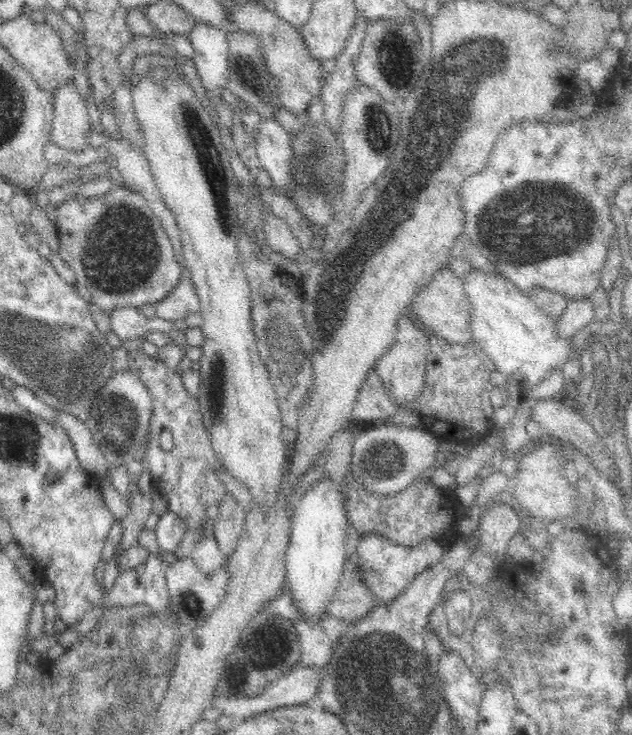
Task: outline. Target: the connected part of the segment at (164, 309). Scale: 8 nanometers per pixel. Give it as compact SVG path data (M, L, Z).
M180 278L168 296L151 304L153 316L182 324L189 315L199 313L199 298L192 284L191 280Z

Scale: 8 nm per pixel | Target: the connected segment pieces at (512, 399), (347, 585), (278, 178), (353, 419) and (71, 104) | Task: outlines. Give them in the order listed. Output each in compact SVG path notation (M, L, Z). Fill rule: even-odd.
M473 268L461 280L469 302L468 329L472 333L472 342L492 361L494 372L499 372L507 380L505 389L508 399L491 416L493 430L500 431L508 427L514 417L519 396L534 388L552 369L562 367L567 362L566 356L571 353L569 342L556 337L556 321L547 318L525 293L521 293L498 273Z
M357 560L350 563L346 561L336 590L324 605L323 612L336 620L349 623L364 618L372 610L371 606L371 592L363 583Z
M272 117L261 119L254 135L260 166L267 170L274 188L290 186L295 167L291 135Z
M373 371L367 372L360 385L356 402L351 410L350 424L362 428L372 420L383 420L388 425L398 425L408 428L421 428L421 420L409 417L408 412L397 407L384 390L380 377Z
M66 79L54 92L54 112L48 143L62 147L65 152L85 147L84 131L90 127L85 97L72 79Z

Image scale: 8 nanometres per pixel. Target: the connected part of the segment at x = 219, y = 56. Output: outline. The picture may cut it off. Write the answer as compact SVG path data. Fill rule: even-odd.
M197 21L187 34L190 46L192 49L191 56L193 57L195 67L203 86L213 95L218 95L220 88L227 88L228 80L228 34L232 29L226 27L218 27L208 22Z

